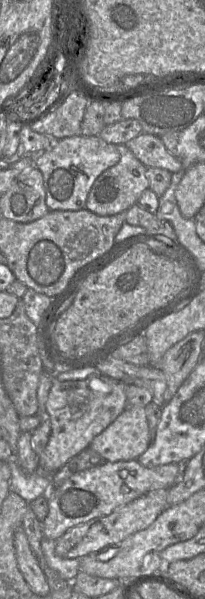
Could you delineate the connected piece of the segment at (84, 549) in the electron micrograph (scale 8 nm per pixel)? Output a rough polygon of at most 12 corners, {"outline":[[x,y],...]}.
{"outline":[[169,488],[69,529],[56,554],[81,558],[148,528]]}

